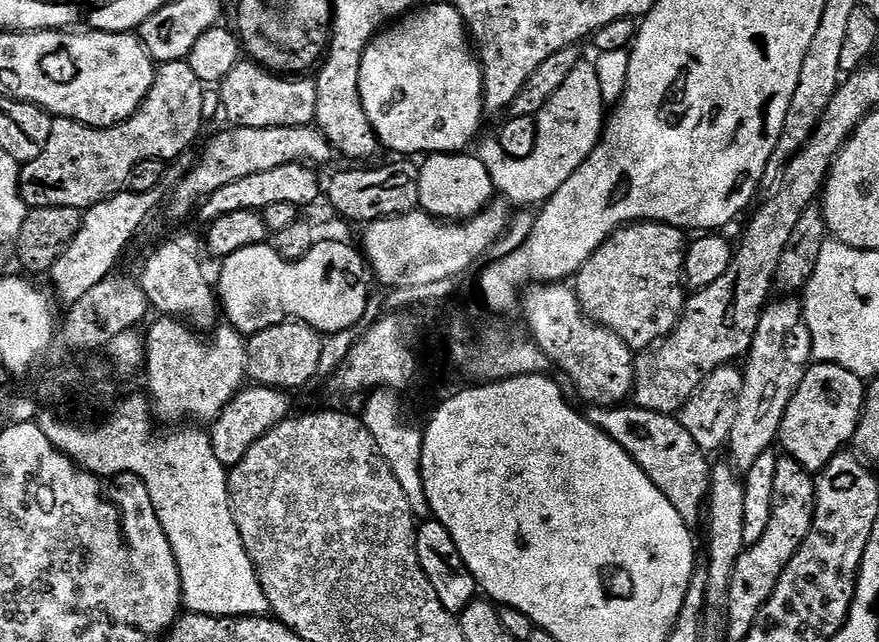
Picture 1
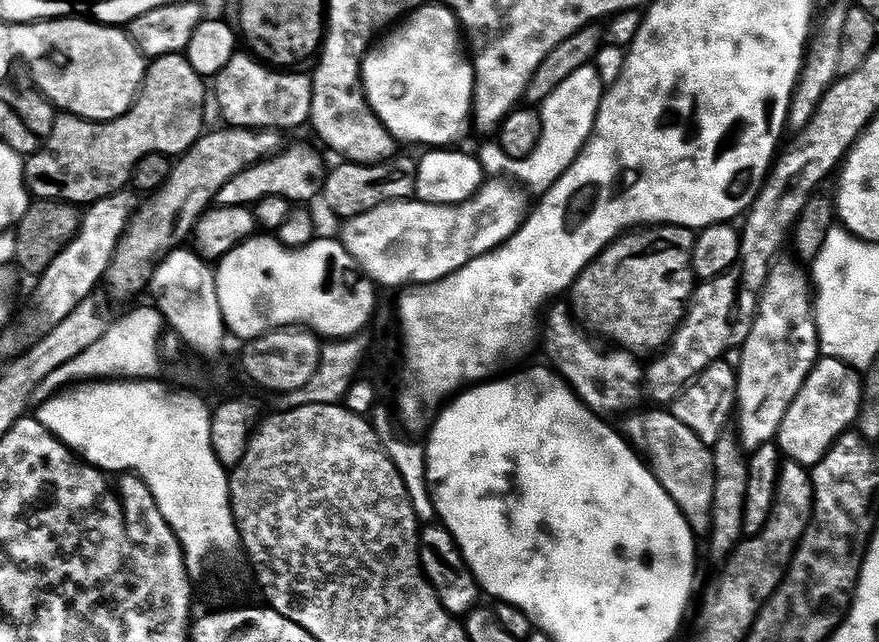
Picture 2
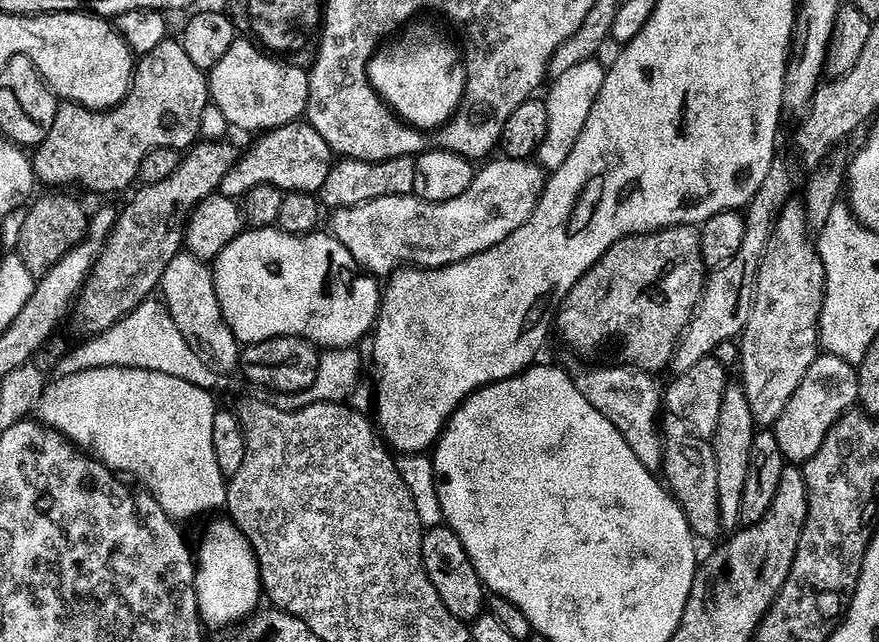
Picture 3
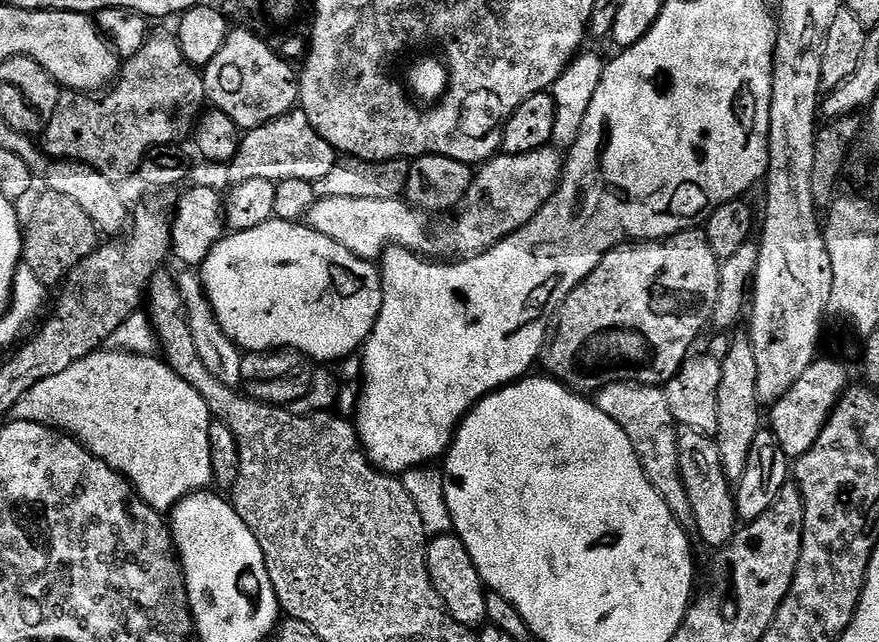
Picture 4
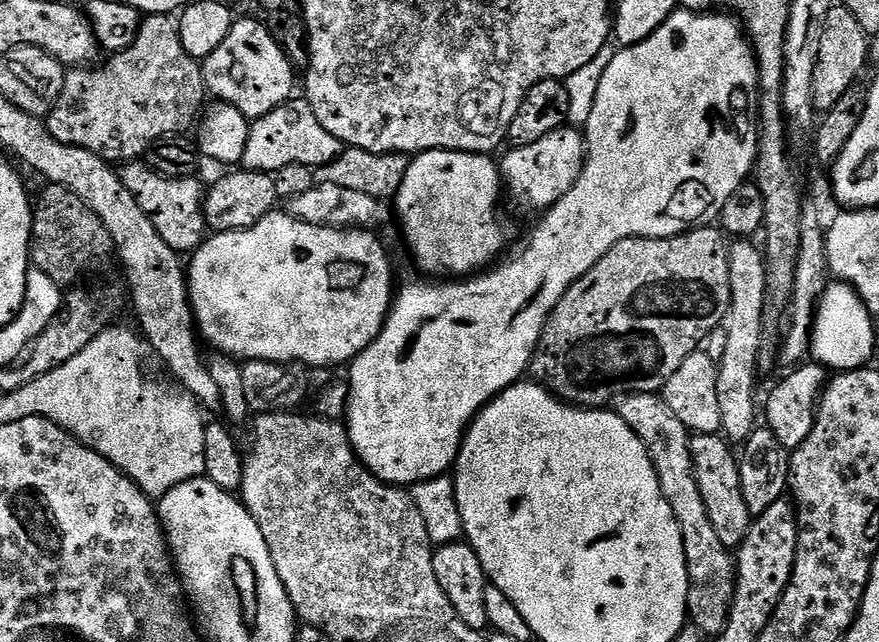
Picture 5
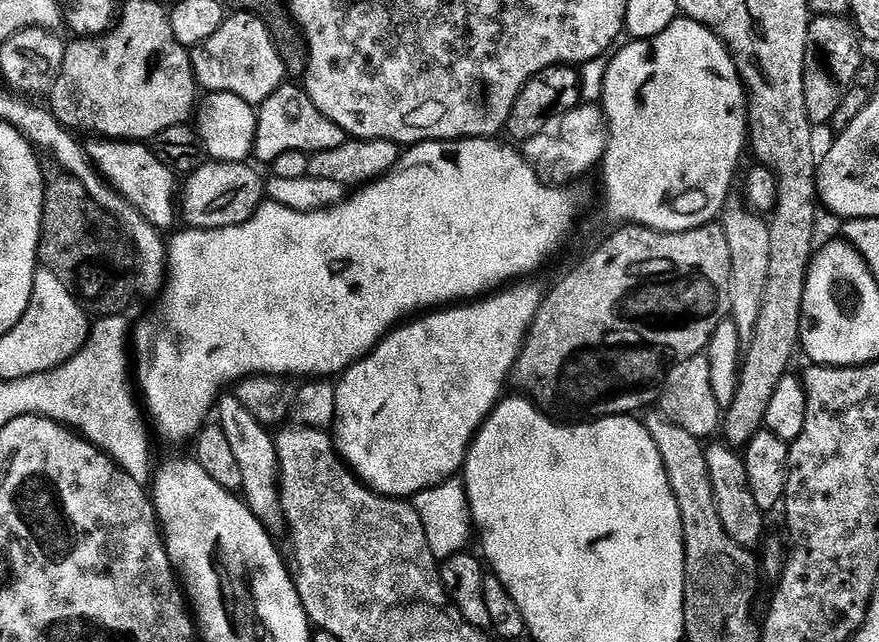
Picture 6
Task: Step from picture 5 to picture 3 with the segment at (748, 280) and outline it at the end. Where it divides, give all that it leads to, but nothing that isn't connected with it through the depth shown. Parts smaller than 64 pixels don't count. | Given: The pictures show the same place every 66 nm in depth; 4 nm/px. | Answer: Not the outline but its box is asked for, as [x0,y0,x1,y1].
[714,383,758,529]

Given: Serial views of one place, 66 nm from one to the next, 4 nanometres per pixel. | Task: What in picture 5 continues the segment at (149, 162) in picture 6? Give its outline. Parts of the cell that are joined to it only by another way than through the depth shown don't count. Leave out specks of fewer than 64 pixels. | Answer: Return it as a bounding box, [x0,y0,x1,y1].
[119,162,209,254]

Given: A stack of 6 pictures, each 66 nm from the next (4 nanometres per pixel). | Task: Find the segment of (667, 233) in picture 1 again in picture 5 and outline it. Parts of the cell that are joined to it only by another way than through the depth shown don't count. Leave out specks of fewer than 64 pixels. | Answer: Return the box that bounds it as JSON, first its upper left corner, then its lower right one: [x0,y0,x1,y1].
[531,226,732,410]

